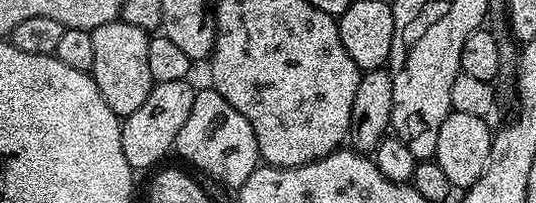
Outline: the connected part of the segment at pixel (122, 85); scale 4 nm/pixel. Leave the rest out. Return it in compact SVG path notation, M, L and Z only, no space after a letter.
M120 20L111 24L103 24L91 32L91 44L95 55L95 64L91 71L93 83L99 88L103 100L107 100L107 108L124 120L135 108L151 96L154 88L151 67L147 64L147 44L150 35L144 30L135 28L135 24L127 24Z

